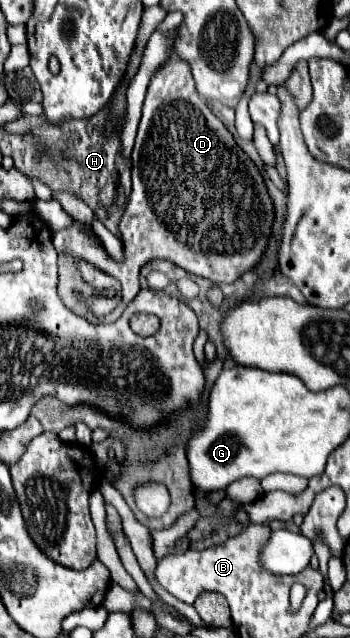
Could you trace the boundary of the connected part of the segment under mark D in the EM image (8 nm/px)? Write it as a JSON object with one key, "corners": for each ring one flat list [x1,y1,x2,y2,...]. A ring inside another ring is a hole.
{"corners":[[183,60,165,62,151,78,151,86,147,90,145,104,143,104,143,116,139,122,137,140,133,146,131,176,133,176,133,192,131,192,131,198,129,198,129,204,121,218,121,228,119,228,123,234,123,248,125,248,125,260,121,264,115,262,103,248,95,246,93,238,83,238,79,222,65,230,59,230,57,236,53,236,53,244,57,246,59,254,57,262,58,294,64,304,76,315,86,318,91,324,115,322,123,314,125,306,139,292,141,266,153,258,171,260,177,266,185,268,189,274,209,278,217,284,233,282,235,278,251,270,261,260,261,254,267,246,271,224,273,224,273,204,261,180,261,172,255,168,249,156,237,146,231,132,209,110,205,100,197,94,193,76,191,76,191,68],[80,260,93,264,101,272,119,280,121,284,121,304,103,318,93,316,77,297,79,294,93,294,92,287,81,280,81,272,77,266]]}

